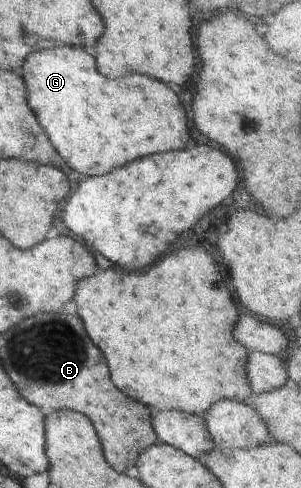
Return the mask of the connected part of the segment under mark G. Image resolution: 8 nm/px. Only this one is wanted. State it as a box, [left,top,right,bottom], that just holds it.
[22,47,188,175]

